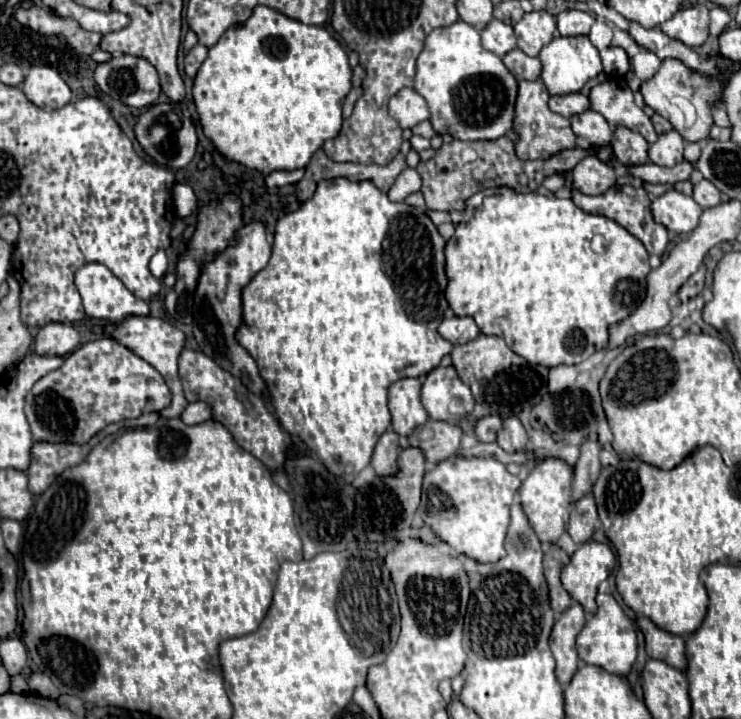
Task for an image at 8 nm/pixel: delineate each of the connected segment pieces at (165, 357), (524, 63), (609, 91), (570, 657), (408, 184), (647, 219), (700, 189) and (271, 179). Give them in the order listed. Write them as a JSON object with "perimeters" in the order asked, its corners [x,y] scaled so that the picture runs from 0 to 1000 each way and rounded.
{"perimeters":[[[[173,441],[159,452],[151,455],[140,455],[140,460],[154,469],[159,477],[165,477],[167,483],[173,483],[175,488],[181,488],[186,497],[192,497],[194,502],[200,502],[208,513],[213,513],[213,519],[221,524],[221,530],[227,533],[229,544],[232,544],[232,561],[229,566],[224,566],[216,577],[219,580],[243,580],[243,574],[251,569],[254,558],[246,547],[246,533],[240,524],[240,497],[248,485],[251,477],[251,466],[248,460],[238,458],[235,452],[229,452],[221,444],[208,444],[208,441]]],[[[691,68],[688,74],[683,74],[677,79],[680,90],[691,99],[691,104],[702,113],[702,110],[713,110],[713,113],[721,113],[729,107],[731,102],[731,88],[726,79],[715,79],[710,76],[707,71],[702,68]]],[[[823,107],[815,115],[799,121],[796,146],[823,171],[823,177],[848,177],[864,185],[874,199],[888,193],[877,163],[864,149],[858,149],[842,107]]],[[[772,839],[750,864],[742,900],[750,914],[750,942],[758,953],[767,953],[780,930],[780,908],[777,908],[777,883],[788,872],[788,847],[783,839]]],[[[551,232],[551,235],[545,235],[545,238],[537,243],[534,255],[532,255],[529,263],[524,266],[524,274],[526,274],[529,280],[545,280],[553,268],[567,266],[567,260],[570,260],[567,243],[564,243],[559,235]]],[[[829,257],[829,260],[823,260],[818,268],[804,271],[804,274],[796,274],[796,271],[788,271],[788,268],[777,266],[777,263],[772,263],[772,280],[775,280],[785,293],[815,299],[815,302],[831,307],[834,313],[839,313],[842,318],[848,318],[856,330],[861,330],[861,332],[869,338],[869,344],[872,344],[872,349],[874,349],[877,355],[893,355],[896,346],[899,346],[899,341],[901,341],[901,335],[904,335],[901,318],[899,318],[896,313],[888,313],[888,310],[883,307],[880,293],[877,293],[877,274],[874,274],[874,268],[872,268],[866,260],[858,263],[858,260],[853,260],[853,257]]],[[[947,249],[945,255],[937,257],[937,271],[934,271],[934,274],[937,274],[937,280],[939,280],[947,291],[972,285],[972,280],[974,280],[972,266],[969,266],[955,249]]],[[[370,238],[364,241],[356,252],[359,257],[389,257],[389,255],[397,255],[408,246],[408,238],[394,238],[394,241],[386,241],[386,238]]]]}

